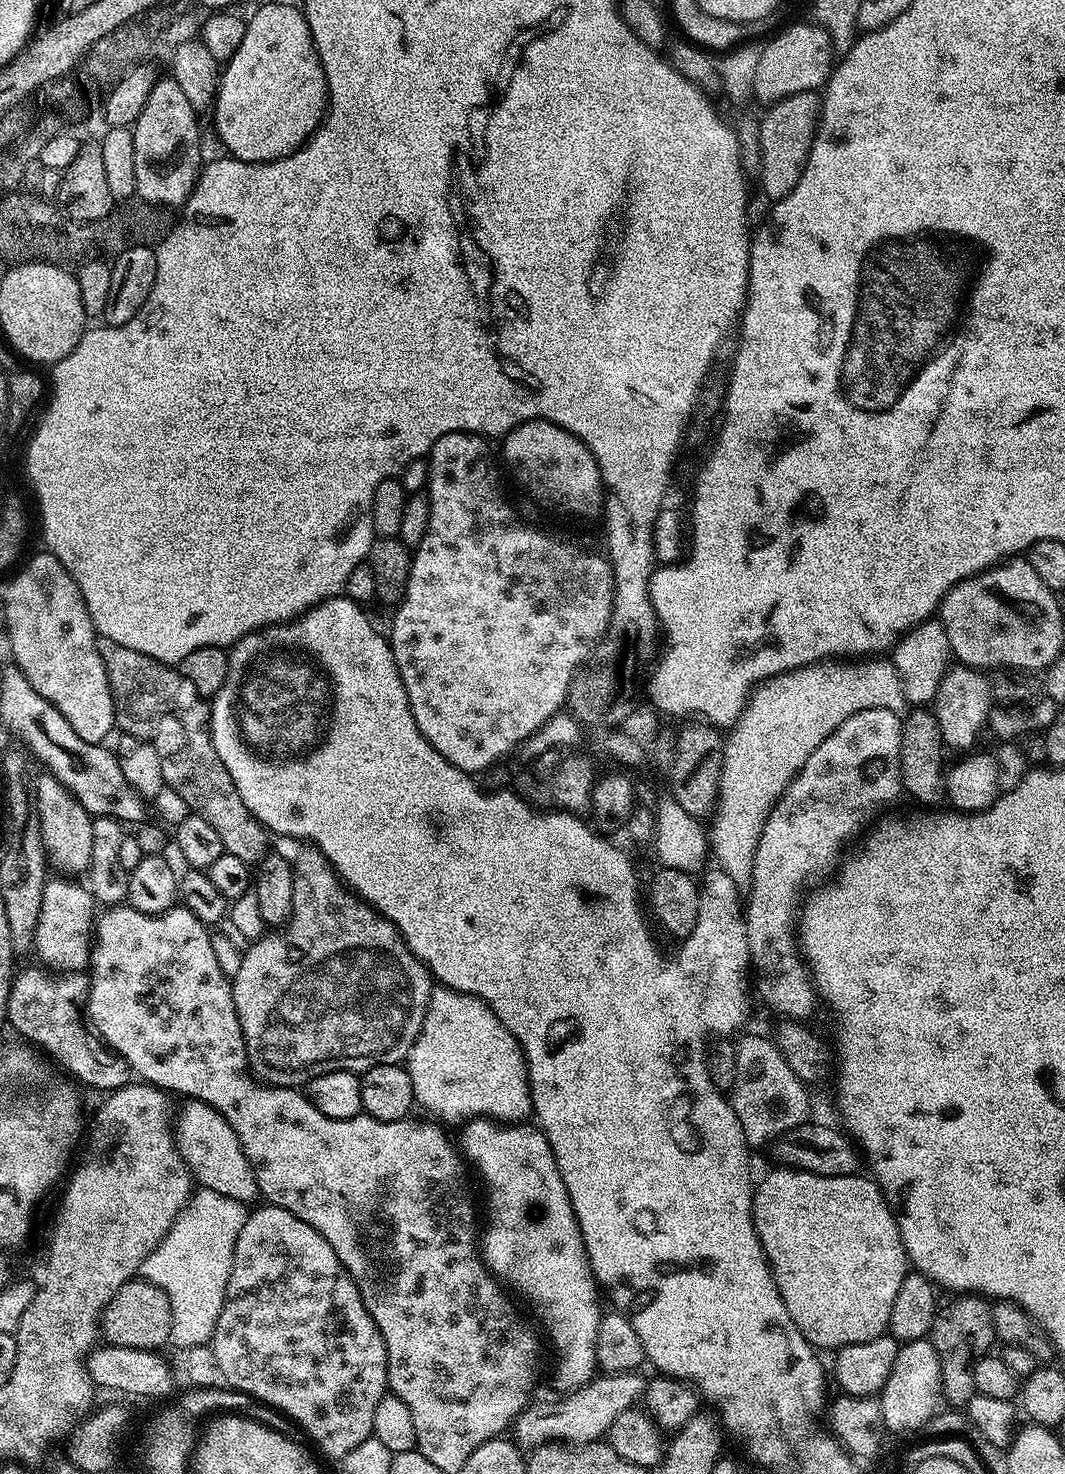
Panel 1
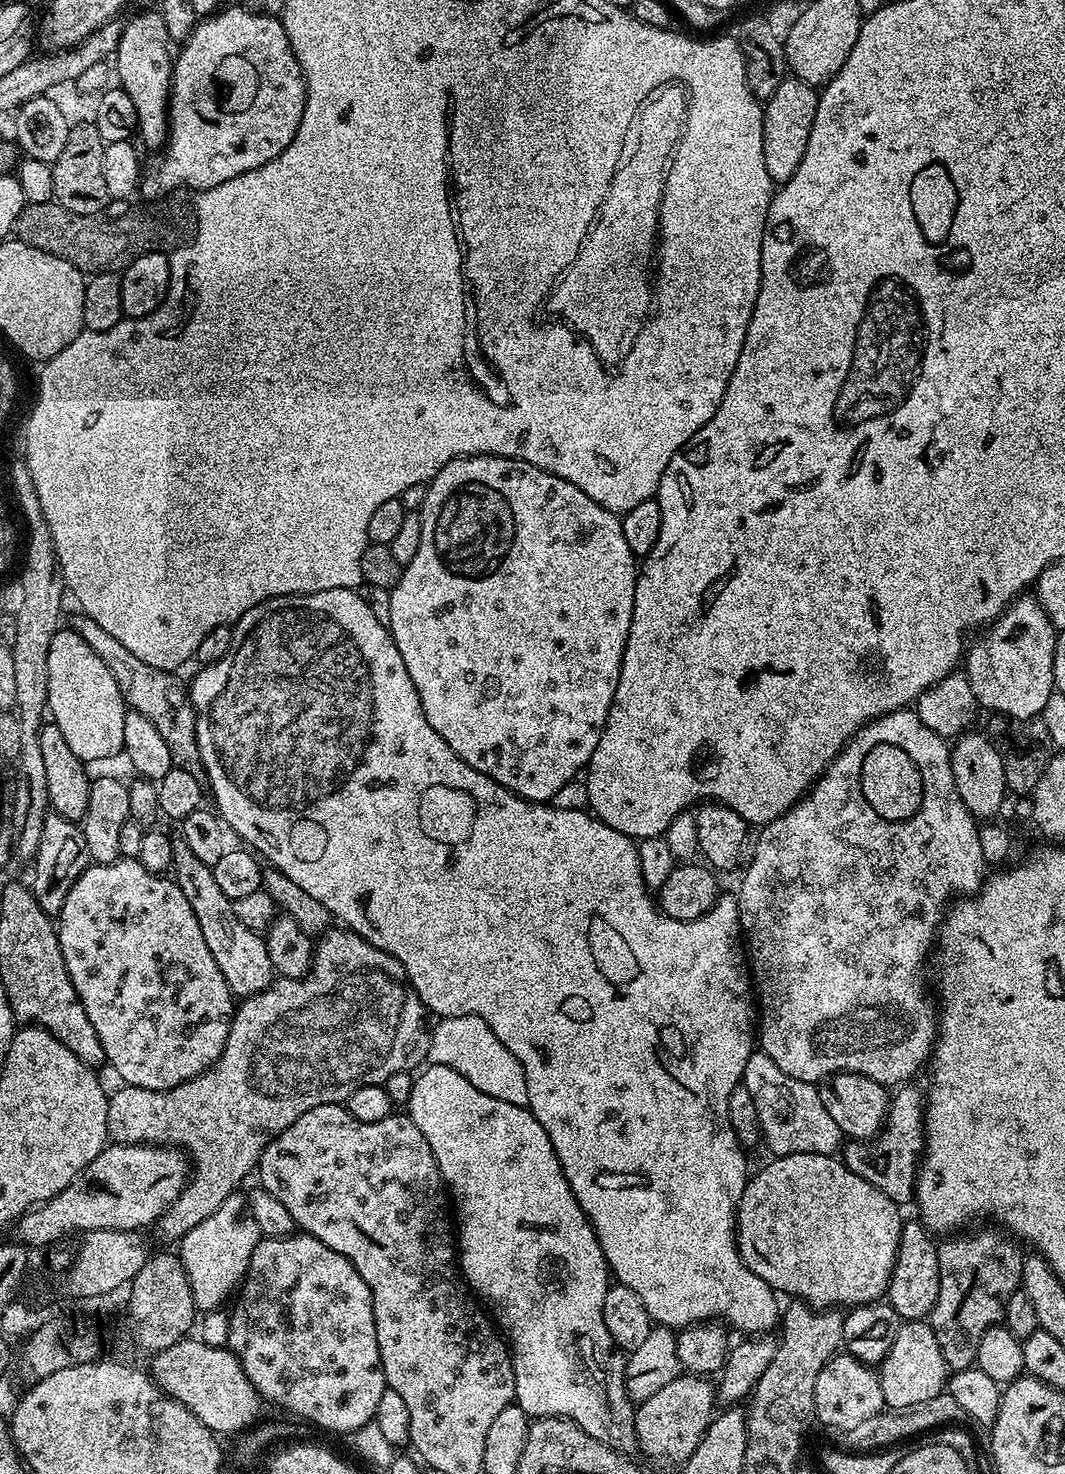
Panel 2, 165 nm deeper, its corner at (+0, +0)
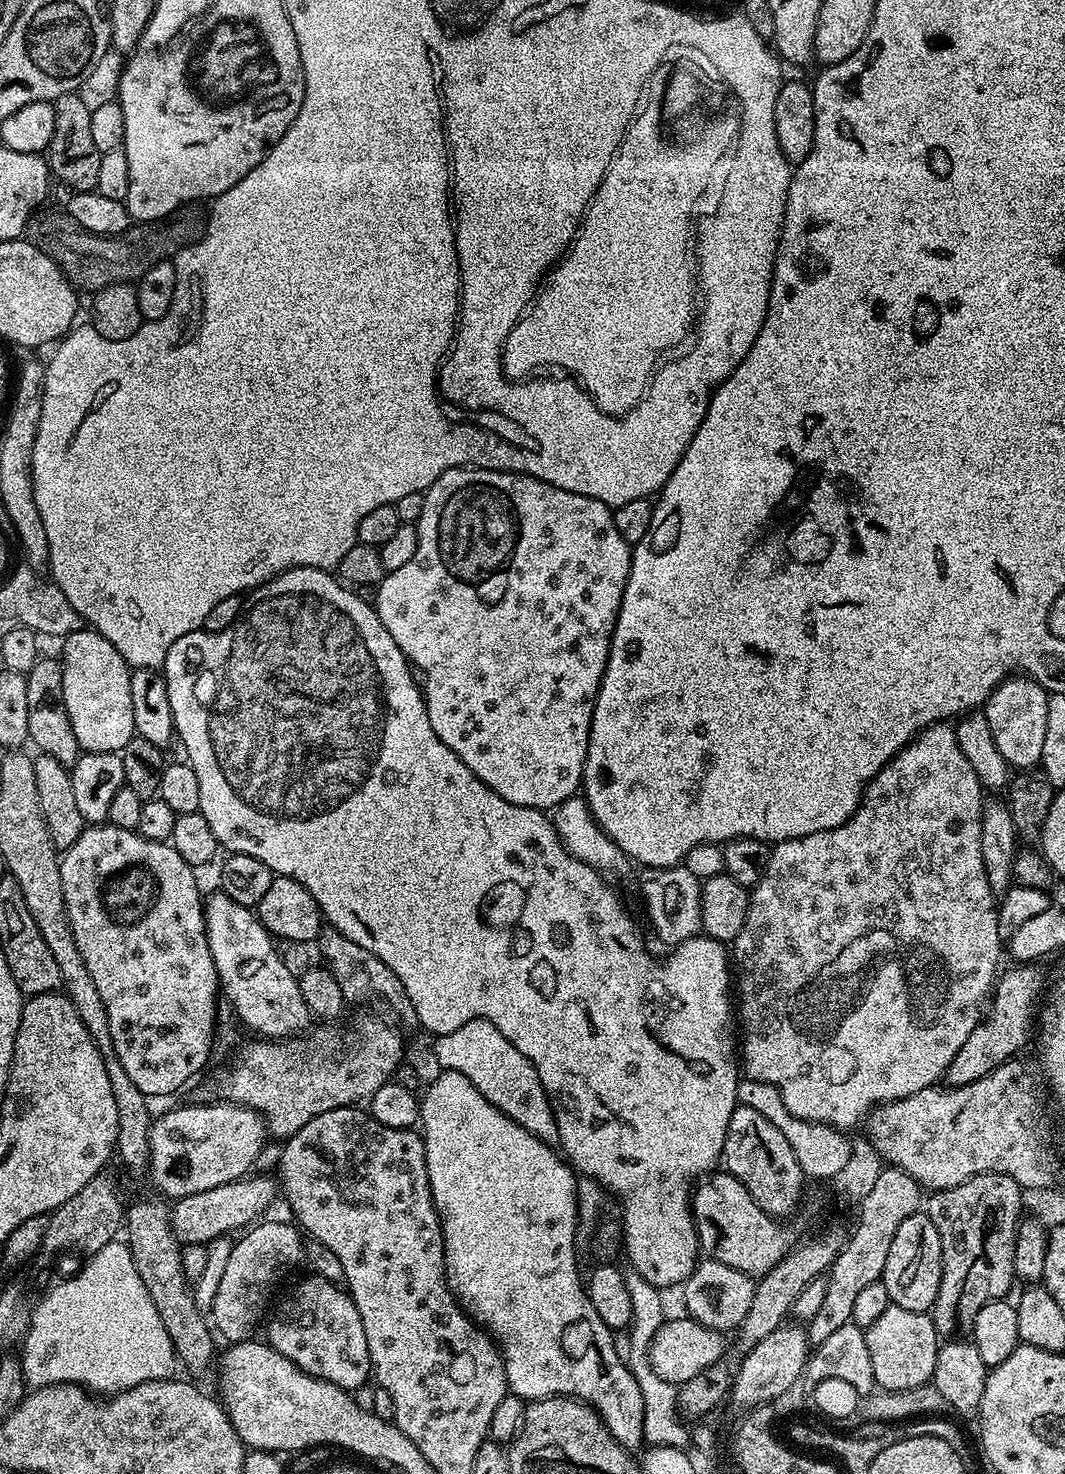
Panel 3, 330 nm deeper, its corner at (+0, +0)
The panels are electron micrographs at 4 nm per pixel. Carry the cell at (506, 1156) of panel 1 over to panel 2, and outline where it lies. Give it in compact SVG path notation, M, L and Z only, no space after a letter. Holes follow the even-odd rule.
M429 1063L423 1071L424 1070L425 1072L422 1073L421 1076L417 1075L412 1081L412 1089L410 1090L410 1098L406 1105L406 1112L407 1115L411 1116L414 1126L418 1126L418 1130L422 1130L422 1138L426 1138L426 1142L430 1142L430 1150L434 1154L434 1158L440 1167L440 1178L444 1181L447 1191L450 1193L450 1200L454 1205L455 1211L456 1208L460 1211L460 1224L458 1220L458 1268L462 1273L462 1279L464 1283L468 1285L469 1289L483 1301L487 1311L494 1317L495 1323L506 1333L506 1343L510 1349L512 1369L514 1370L514 1390L516 1391L516 1399L514 1402L530 1418L561 1416L563 1420L573 1420L579 1428L586 1430L586 1434L590 1434L590 1438L598 1438L598 1442L602 1442L606 1446L616 1449L617 1452L621 1454L635 1453L637 1451L636 1431L634 1430L636 1409L633 1400L626 1394L626 1386L624 1385L624 1362L626 1356L621 1349L617 1348L616 1343L610 1338L610 1330L606 1330L606 1322L602 1318L602 1302L606 1302L606 1290L610 1287L608 1263L602 1254L602 1246L598 1242L596 1232L593 1230L591 1222L588 1220L588 1215L585 1214L580 1203L574 1198L574 1194L570 1190L570 1182L566 1182L566 1174L562 1174L562 1166L554 1154L554 1146L550 1142L546 1130L542 1130L542 1122L538 1122L538 1118L534 1118L534 1114L526 1106L514 1106L514 1102L502 1102L502 1098L490 1098L490 1094L482 1094L482 1090L478 1090L478 1086L470 1086L470 1082L466 1078L462 1078L462 1074L458 1074L458 1070L450 1070L450 1066Z

